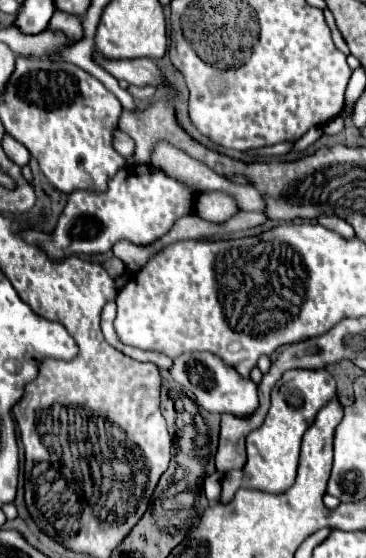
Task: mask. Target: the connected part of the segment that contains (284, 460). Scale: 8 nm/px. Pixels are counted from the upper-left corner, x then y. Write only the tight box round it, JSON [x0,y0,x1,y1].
[244,368,336,492]

